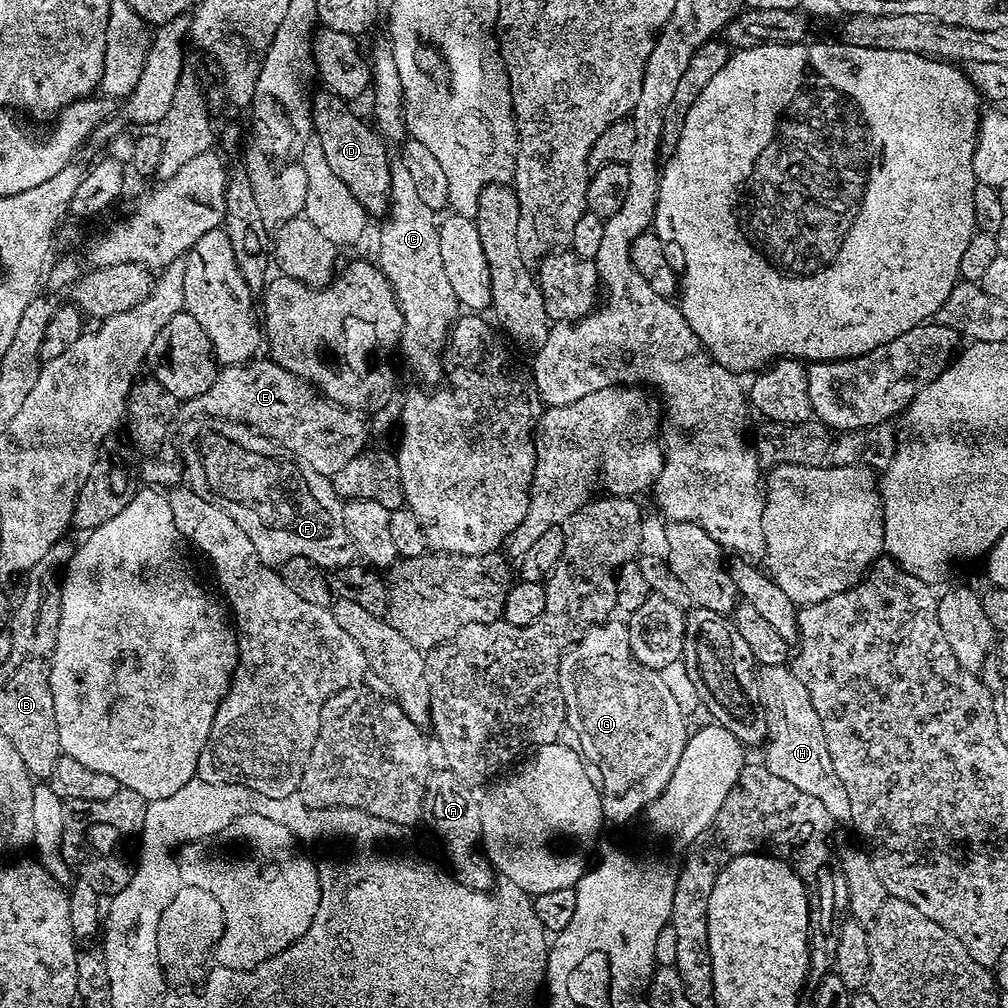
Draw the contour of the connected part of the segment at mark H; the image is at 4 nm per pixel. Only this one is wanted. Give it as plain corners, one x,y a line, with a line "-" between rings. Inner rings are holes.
768,665
758,670
759,698
763,706
764,720
767,722
768,739
765,743
765,768
778,778
793,783
798,790
811,794
830,811
833,821
844,822
851,819
850,798
834,770
826,734
821,719
810,699
804,682
792,672
789,665

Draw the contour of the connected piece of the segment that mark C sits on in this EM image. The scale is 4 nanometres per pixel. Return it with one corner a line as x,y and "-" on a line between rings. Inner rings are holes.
403,162
392,165
392,177
390,178
390,194
392,200
388,203
388,210
384,225
380,228
380,260
378,266
386,274
390,286
400,303
404,329
400,339
399,351
402,360
408,363
408,368
420,380
425,380
425,385
432,386
436,379
441,379
442,364
440,368
440,355
445,355
450,344
450,329
456,324
462,312
460,299
450,287
450,278
446,278
446,266
442,266
442,246
440,245
440,225
437,213
422,202
418,189
414,186
414,178
410,178
410,170
406,170

